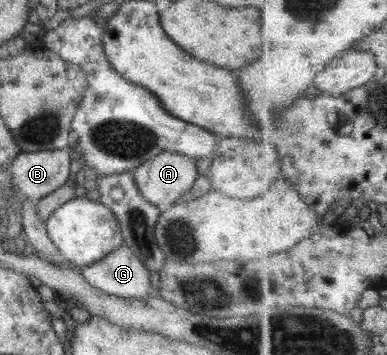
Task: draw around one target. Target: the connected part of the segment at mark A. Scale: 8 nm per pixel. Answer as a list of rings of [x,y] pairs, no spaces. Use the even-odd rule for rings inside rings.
[[[162,152],[132,171],[138,191],[151,204],[170,207],[192,191],[199,176],[197,161],[188,156]]]

